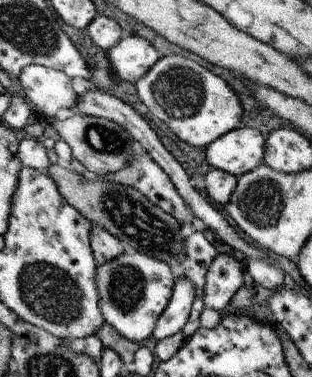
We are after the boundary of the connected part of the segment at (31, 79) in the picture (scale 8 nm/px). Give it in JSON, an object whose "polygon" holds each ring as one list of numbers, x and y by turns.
{"polygon":[[40,64,25,67,19,75,20,87,27,102,34,108,35,114,42,115,48,122,55,121,59,109,72,109,79,103,79,95,72,85,72,78,63,71]]}

